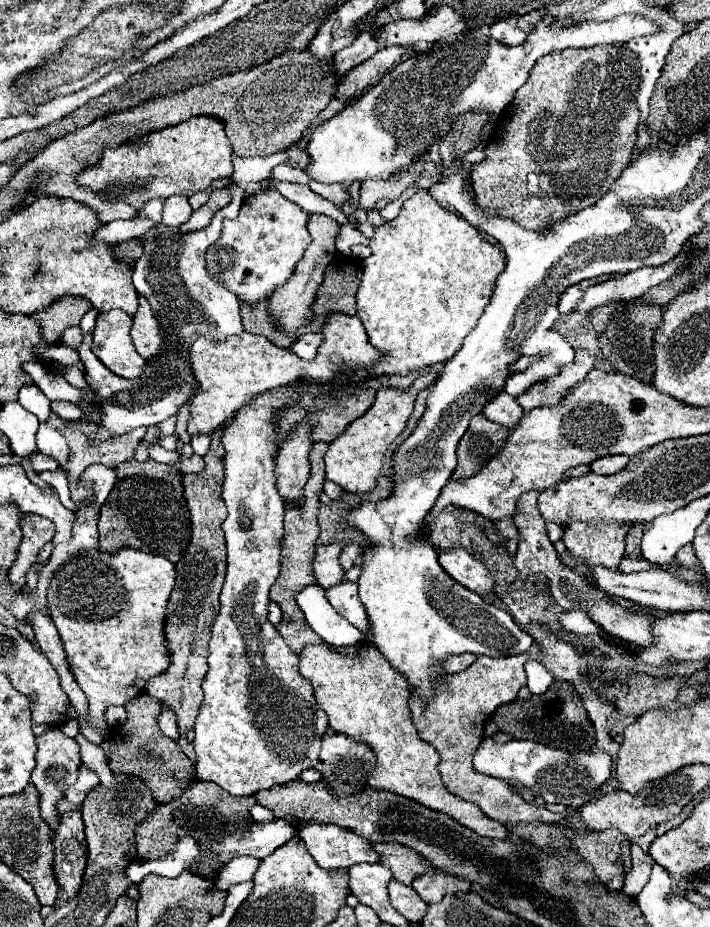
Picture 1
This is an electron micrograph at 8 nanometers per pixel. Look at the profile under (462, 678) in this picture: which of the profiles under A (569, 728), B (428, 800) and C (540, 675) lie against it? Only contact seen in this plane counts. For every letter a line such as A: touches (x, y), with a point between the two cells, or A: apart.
A: touches (502, 706)
B: touches (439, 771)
C: touches (525, 670)

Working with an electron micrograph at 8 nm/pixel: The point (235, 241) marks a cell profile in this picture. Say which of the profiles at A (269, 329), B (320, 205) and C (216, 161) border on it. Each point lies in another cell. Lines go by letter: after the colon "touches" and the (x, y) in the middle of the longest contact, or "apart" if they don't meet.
A: touches (253, 304)
B: touches (292, 201)
C: apart

